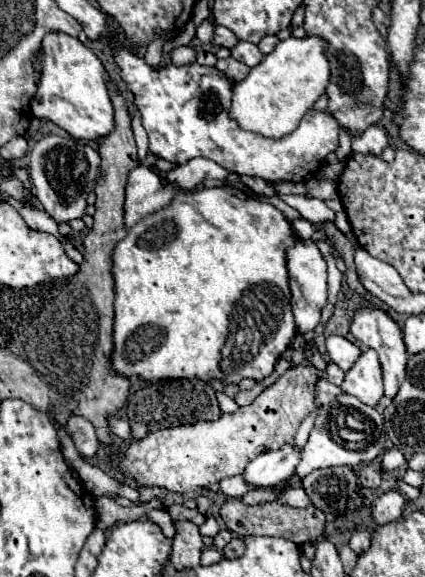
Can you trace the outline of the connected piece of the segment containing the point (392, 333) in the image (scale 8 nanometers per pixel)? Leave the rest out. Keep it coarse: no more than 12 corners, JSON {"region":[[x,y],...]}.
{"region":[[375,307],[355,311],[351,335],[377,351],[385,395],[405,379],[401,327]]}

